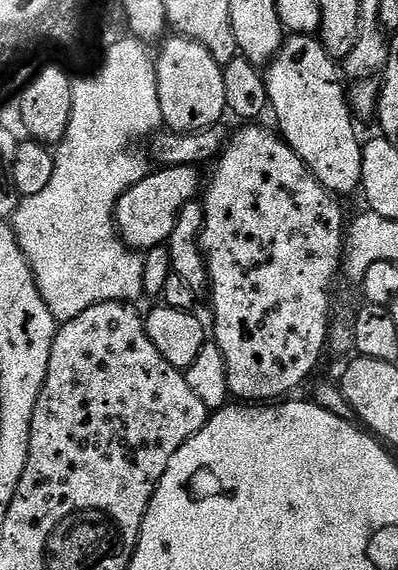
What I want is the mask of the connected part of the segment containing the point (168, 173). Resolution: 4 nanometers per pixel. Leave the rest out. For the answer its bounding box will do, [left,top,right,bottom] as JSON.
[115,166,200,250]

